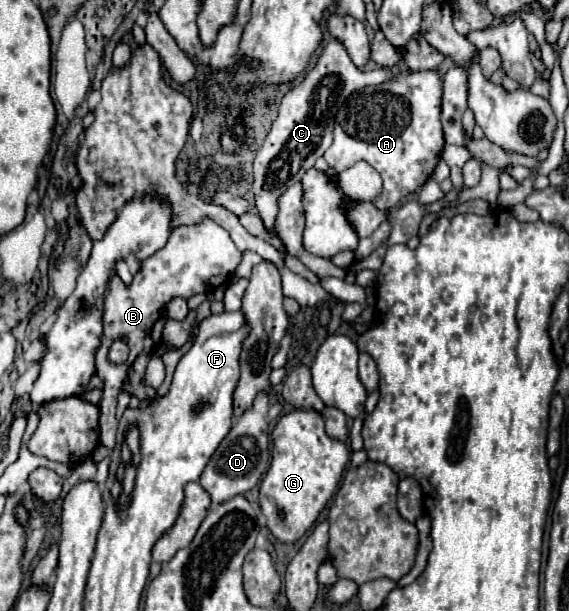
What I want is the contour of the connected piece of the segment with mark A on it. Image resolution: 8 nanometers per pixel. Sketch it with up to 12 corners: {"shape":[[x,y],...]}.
{"shape":[[396,72],[348,96],[324,152],[368,162],[386,212],[444,148],[440,76]]}

